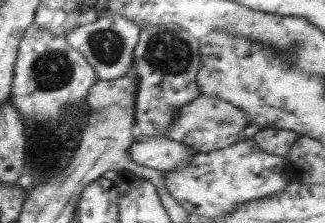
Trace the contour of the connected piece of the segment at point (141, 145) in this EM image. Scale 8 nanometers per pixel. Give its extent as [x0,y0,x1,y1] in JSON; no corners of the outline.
[129,136,192,172]

